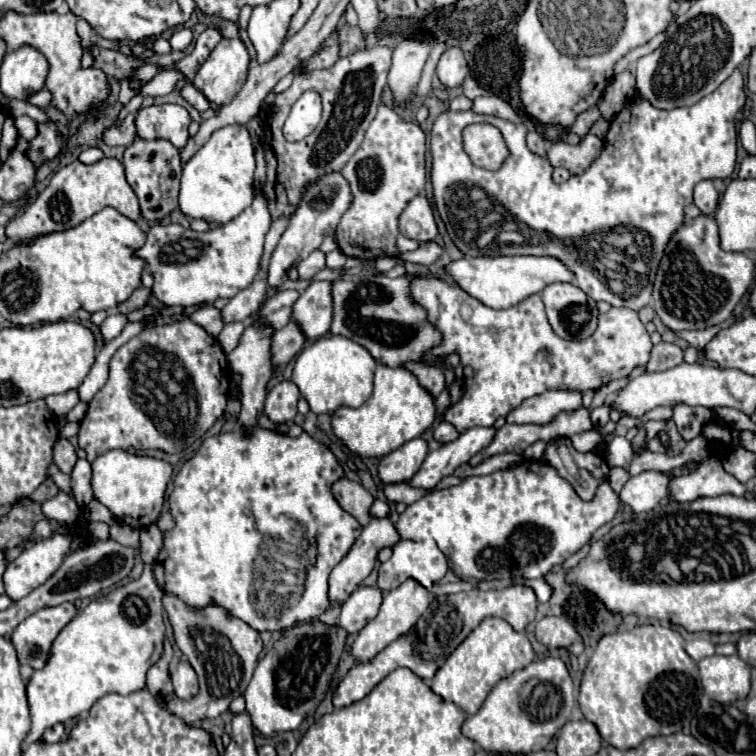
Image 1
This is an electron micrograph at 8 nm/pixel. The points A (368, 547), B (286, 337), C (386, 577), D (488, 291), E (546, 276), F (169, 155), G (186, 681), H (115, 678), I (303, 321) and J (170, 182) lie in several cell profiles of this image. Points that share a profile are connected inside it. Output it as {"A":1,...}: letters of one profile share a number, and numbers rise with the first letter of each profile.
{"A":1,"B":2,"C":3,"D":4,"E":4,"F":5,"G":6,"H":7,"I":8,"J":5}

